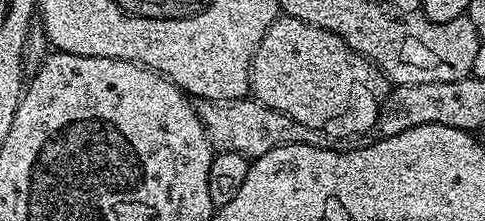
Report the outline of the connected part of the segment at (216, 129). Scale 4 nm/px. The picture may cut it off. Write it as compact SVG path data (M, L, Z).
M254 98L203 102L198 105L197 111L215 152L240 152L248 160L253 161L261 154L269 154L269 150L286 144L304 144L325 150L337 148L337 138L331 132L301 126L301 122L265 106Z

